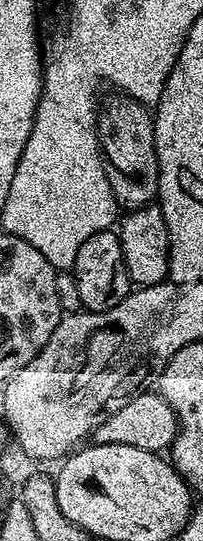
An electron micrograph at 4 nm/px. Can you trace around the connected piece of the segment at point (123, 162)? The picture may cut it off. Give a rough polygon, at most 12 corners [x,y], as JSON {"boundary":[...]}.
{"boundary":[[118,97],[97,115],[116,204],[159,193],[152,112]]}

